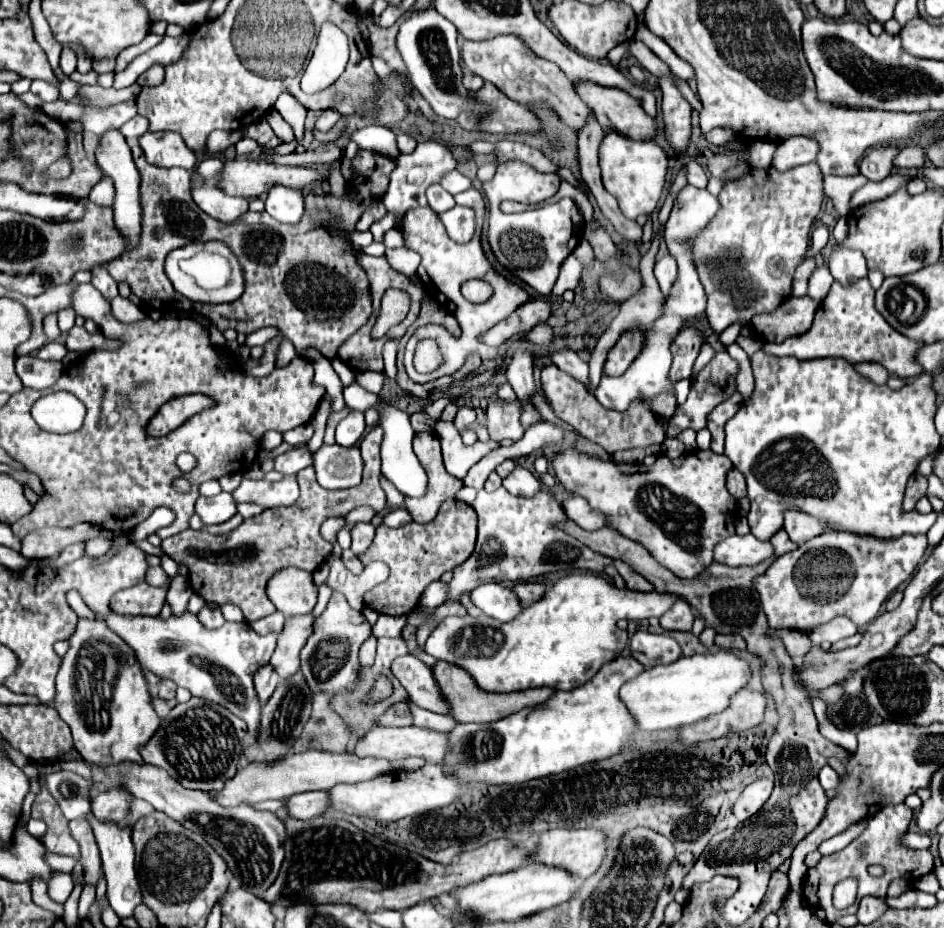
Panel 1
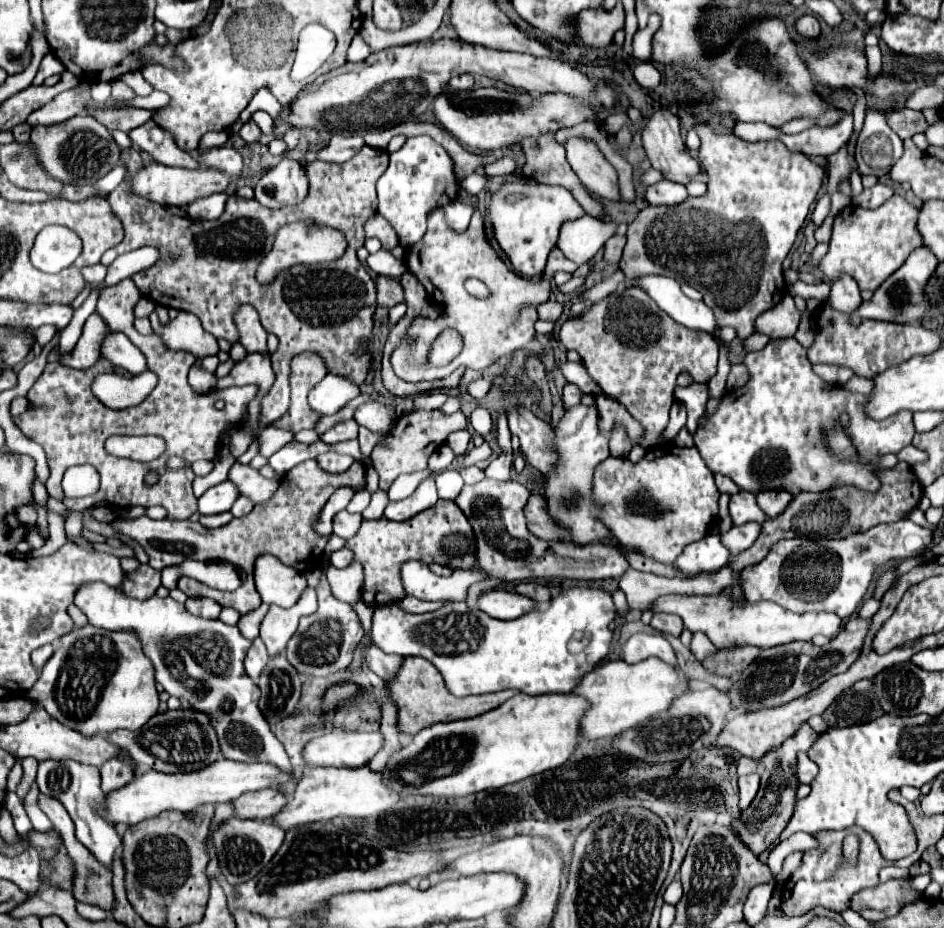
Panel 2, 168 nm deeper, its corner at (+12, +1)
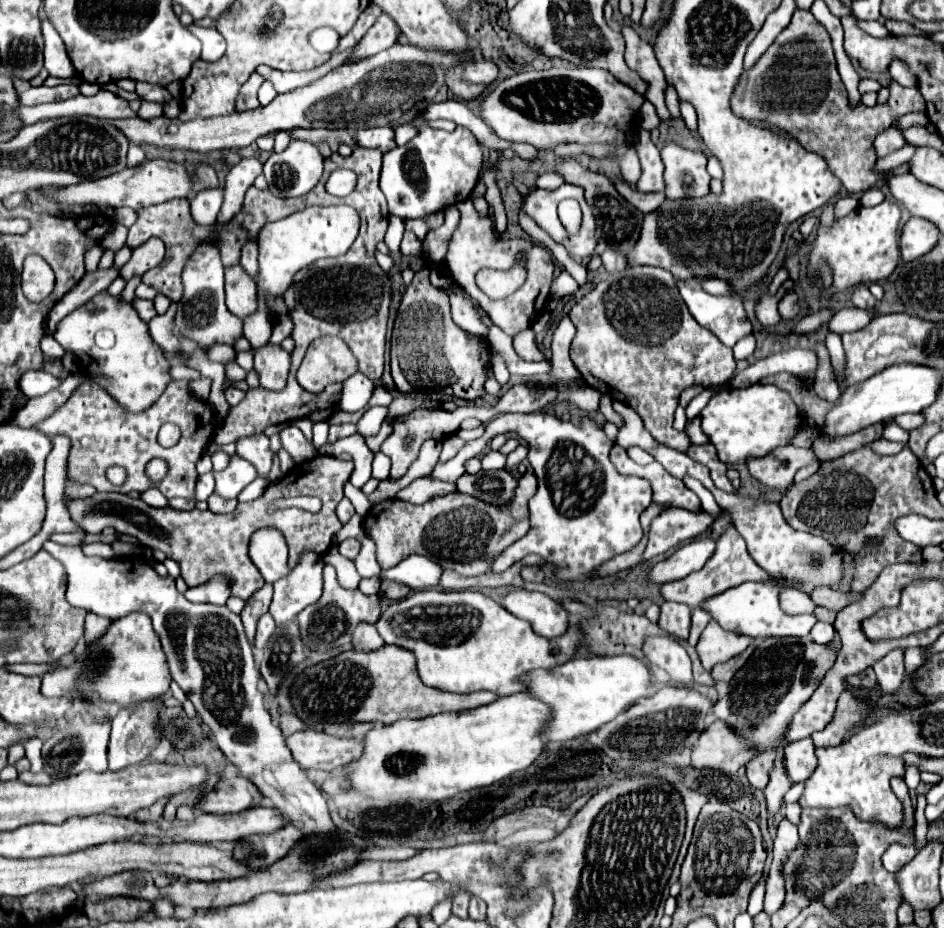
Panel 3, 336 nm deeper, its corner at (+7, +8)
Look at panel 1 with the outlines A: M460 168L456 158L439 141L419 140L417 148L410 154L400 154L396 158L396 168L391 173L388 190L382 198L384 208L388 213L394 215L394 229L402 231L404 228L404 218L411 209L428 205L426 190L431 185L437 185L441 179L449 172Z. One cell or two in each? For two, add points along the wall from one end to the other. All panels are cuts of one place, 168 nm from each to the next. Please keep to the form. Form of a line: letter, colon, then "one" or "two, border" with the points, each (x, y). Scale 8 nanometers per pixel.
A: one

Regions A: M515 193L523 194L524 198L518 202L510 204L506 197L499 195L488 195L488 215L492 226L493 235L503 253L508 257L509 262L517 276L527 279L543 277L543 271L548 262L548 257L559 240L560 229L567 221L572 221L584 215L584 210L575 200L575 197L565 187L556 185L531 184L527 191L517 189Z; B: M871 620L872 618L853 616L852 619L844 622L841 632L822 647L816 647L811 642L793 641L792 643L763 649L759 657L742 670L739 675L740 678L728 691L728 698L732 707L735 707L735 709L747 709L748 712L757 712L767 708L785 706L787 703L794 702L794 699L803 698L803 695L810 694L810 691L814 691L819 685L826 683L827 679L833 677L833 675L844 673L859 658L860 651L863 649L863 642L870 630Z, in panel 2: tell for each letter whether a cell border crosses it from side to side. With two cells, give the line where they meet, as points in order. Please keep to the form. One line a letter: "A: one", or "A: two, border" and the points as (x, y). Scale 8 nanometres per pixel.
A: one
B: one

